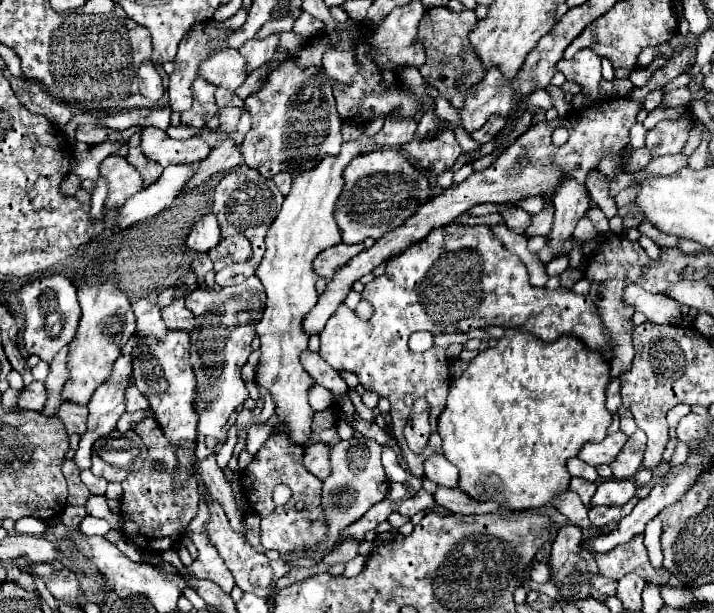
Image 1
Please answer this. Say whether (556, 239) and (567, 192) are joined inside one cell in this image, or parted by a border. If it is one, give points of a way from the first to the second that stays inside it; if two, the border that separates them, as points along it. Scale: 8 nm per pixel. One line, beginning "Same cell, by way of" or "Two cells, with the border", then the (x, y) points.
Same cell, by way of (559, 222)

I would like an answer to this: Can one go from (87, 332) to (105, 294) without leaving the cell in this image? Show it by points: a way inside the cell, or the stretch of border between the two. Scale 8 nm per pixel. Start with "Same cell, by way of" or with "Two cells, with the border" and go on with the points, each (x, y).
Same cell, by way of (93, 315)

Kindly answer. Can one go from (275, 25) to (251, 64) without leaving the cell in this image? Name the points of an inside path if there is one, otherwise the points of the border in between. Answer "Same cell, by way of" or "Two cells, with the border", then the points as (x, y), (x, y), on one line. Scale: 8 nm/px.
Two cells, with the border (254, 38), (257, 40), (262, 40), (274, 33), (280, 34)

